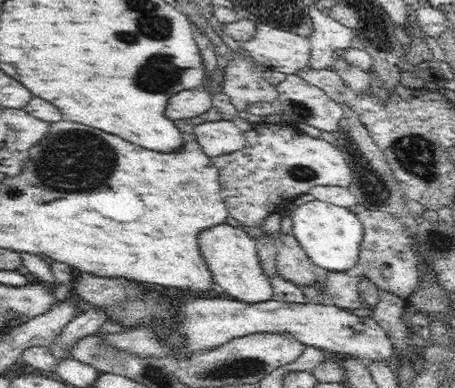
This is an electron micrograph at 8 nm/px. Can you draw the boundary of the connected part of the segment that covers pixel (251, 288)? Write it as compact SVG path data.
M218 224L202 230L198 236L202 257L213 274L213 281L220 288L240 302L266 302L274 298L274 291L268 273L260 265L256 239L240 227L230 224Z

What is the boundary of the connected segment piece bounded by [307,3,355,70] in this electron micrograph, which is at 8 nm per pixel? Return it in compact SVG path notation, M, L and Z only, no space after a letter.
M308 3L307 8L313 27L313 33L309 36L311 55L307 68L322 70L334 64L334 51L352 47L354 29L350 25L338 23L311 3Z

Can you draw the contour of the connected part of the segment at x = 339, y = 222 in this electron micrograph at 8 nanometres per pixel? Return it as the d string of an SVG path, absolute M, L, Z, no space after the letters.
M312 200L297 206L290 217L294 237L316 266L329 271L342 271L357 265L364 227L356 213L343 206Z

